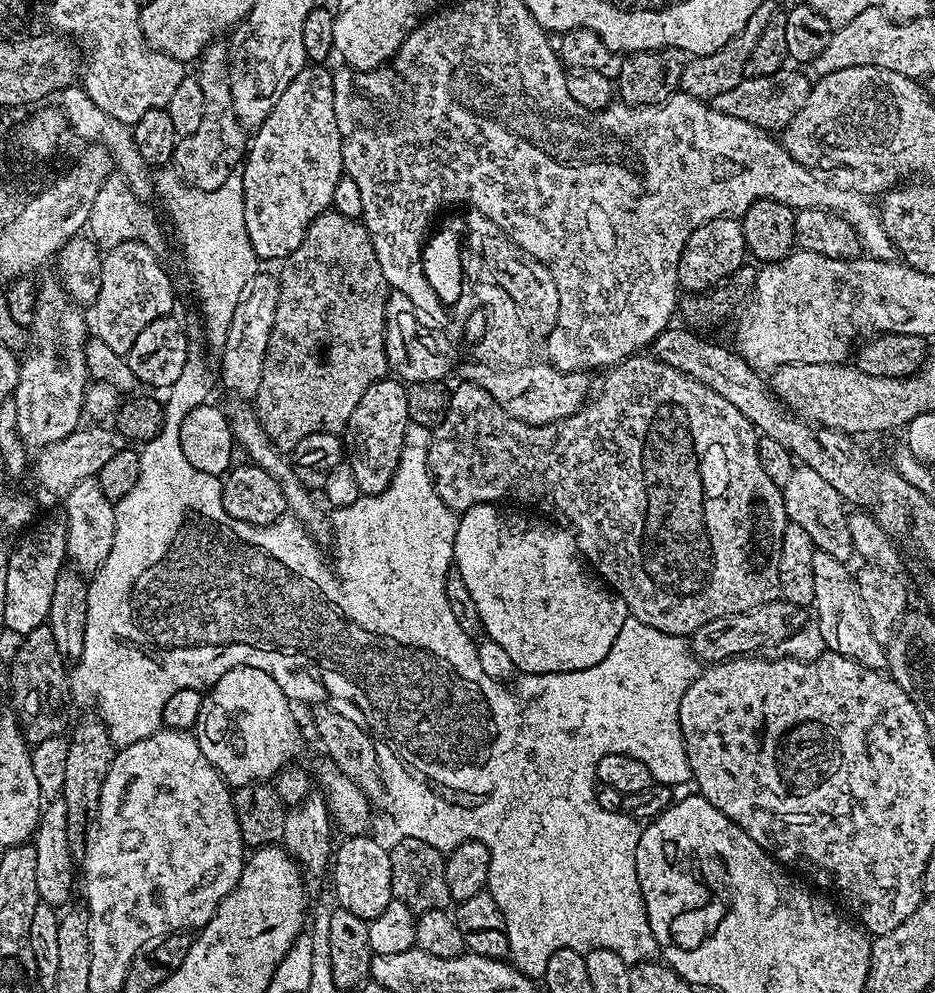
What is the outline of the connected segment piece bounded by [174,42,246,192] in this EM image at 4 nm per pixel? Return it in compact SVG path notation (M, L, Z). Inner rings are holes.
M213 42L204 50L199 61L200 73L194 79L202 86L202 95L206 98L206 114L202 114L202 126L194 134L183 137L176 145L174 168L181 181L189 188L203 192L218 190L246 156L246 129L236 117L228 81L228 50L220 42Z

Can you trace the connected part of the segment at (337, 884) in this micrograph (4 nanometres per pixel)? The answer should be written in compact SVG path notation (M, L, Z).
M365 834L341 839L330 865L332 888L336 891L335 903L367 921L378 918L378 914L382 914L382 910L386 910L386 906L393 900L389 849L370 837Z

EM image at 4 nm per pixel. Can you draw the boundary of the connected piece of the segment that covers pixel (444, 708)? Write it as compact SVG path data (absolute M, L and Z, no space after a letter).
M196 354L189 355L186 366L182 366L182 375L178 382L174 382L172 387L167 389L168 400L163 401L162 430L139 449L138 486L134 486L134 490L126 494L126 498L115 501L114 546L110 550L110 558L106 558L106 562L100 567L100 571L91 577L88 585L86 642L82 646L82 658L75 661L70 672L73 701L80 705L93 700L100 711L97 712L98 719L106 726L113 744L117 749L121 749L134 742L142 742L142 738L150 738L150 734L161 731L164 723L162 710L166 702L170 702L170 694L178 694L178 690L187 688L207 689L232 668L262 670L270 674L274 682L278 682L278 686L288 695L289 701L305 700L308 706L317 703L316 688L321 688L328 695L325 696L326 703L331 708L338 710L338 714L346 714L350 722L358 722L358 726L362 726L371 736L380 779L384 782L384 796L392 803L392 820L396 823L397 833L401 837L409 836L429 843L443 854L452 852L467 840L482 842L486 850L490 850L490 878L487 891L491 892L494 902L498 902L498 910L502 910L506 918L510 960L523 976L543 977L546 962L550 962L550 954L563 948L585 954L594 948L614 950L614 954L618 954L618 958L622 958L622 962L629 966L653 959L658 949L654 934L650 930L648 915L640 910L644 907L644 899L636 869L636 851L642 828L631 816L624 815L623 811L611 813L602 810L601 806L596 804L596 767L606 754L626 754L630 758L638 758L638 762L642 762L646 770L650 770L655 783L677 786L676 784L689 783L692 780L690 762L686 758L686 746L680 729L680 695L700 675L702 664L693 656L689 641L685 637L671 636L629 618L622 622L622 630L618 630L618 638L614 638L614 646L610 646L610 654L606 654L602 662L586 670L524 674L515 681L516 689L511 692L508 689L511 687L501 686L482 671L473 637L468 636L466 630L462 630L462 626L458 626L454 614L450 611L450 602L446 602L446 578L454 568L458 516L446 506L446 502L442 502L442 498L438 498L428 469L431 431L409 423L404 435L398 470L390 486L386 486L386 490L382 490L377 496L361 495L360 499L350 506L342 506L331 513L333 516L330 516L330 532L332 528L332 536L336 539L336 577L328 569L319 546L312 541L315 539L299 520L285 518L275 520L265 528L256 528L253 524L230 518L230 514L226 514L222 506L221 477L194 470L186 454L182 454L182 418L186 418L190 410L209 399L208 387L211 384L212 380L208 377L208 368L204 365L203 358Z

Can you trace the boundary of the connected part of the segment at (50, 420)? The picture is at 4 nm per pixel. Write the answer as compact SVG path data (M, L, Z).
M53 278L39 289L36 305L31 314L30 347L28 357L21 359L20 378L14 393L18 406L18 434L22 434L22 442L30 450L42 450L54 442L62 442L72 432L81 427L84 416L84 393L88 391L90 377L84 347L90 339L90 324L84 321L85 309L68 295L65 285L59 279Z

